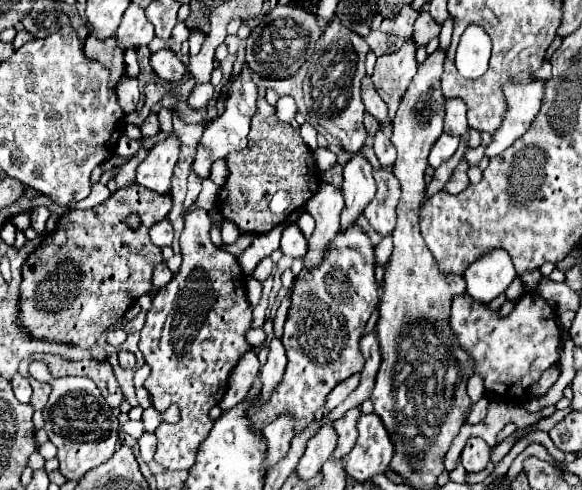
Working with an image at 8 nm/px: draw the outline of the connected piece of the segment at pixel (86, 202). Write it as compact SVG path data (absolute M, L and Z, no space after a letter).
M95 183L95 185L93 185L93 191L89 193L89 197L87 197L87 199L83 199L81 203L73 205L73 207L77 207L77 209L87 209L87 207L97 207L99 203L103 203L103 201L105 201L105 199L109 199L109 197L111 197L111 191L107 189L107 185Z

